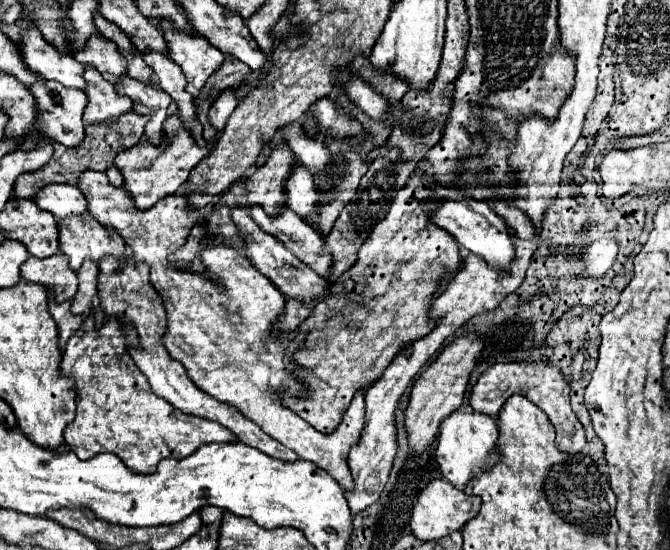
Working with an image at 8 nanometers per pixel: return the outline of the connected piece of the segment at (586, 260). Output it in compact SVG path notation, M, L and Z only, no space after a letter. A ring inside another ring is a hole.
M600 238L584 248L584 256L578 260L584 264L584 270L580 276L588 278L600 278L604 272L608 272L618 256L618 242L612 238Z

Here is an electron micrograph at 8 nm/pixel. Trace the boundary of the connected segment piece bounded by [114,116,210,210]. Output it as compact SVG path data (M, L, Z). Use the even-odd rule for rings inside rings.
M170 116L164 124L164 132L168 140L162 146L152 144L136 144L124 152L120 152L114 160L118 170L124 176L124 190L130 192L138 210L152 208L164 196L176 194L176 190L188 180L190 170L210 152L208 148L200 148L190 132L180 124L178 116ZM174 138L174 140L172 140Z

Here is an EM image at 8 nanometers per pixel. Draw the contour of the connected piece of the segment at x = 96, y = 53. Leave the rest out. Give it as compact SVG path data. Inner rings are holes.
M92 36L84 50L74 52L74 58L84 66L92 64L112 84L128 76L126 74L128 60L124 60L120 48L116 48L116 44L112 44L110 40L104 40L104 36Z

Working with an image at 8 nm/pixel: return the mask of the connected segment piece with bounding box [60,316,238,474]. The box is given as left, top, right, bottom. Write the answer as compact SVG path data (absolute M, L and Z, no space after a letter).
M88 316L82 322L82 328L68 340L66 350L62 354L60 362L60 374L66 378L72 378L76 384L76 418L72 424L64 430L64 440L68 448L80 458L88 460L94 454L100 452L112 452L116 454L130 470L138 474L152 474L156 471L158 460L164 458L186 458L192 452L196 452L202 444L220 442L220 444L232 444L238 442L228 428L212 422L202 420L196 416L180 414L176 412L166 400L160 400L150 388L144 378L144 374L136 368L134 360L128 354L128 346L136 344L136 334L132 328L122 328L118 320L108 320L100 330L94 328L94 316Z

